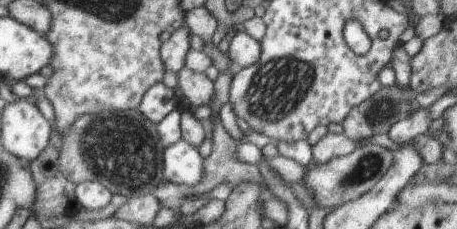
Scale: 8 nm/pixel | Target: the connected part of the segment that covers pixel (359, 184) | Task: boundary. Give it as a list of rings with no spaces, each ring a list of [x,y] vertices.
[[[379,145],[359,146],[350,155],[335,157],[323,165],[317,163],[309,163],[303,183],[309,191],[313,191],[315,201],[319,201],[319,208],[328,211],[340,207],[343,203],[358,199],[366,192],[369,192],[383,178],[383,175],[389,171],[393,163],[393,151],[379,147]]]

